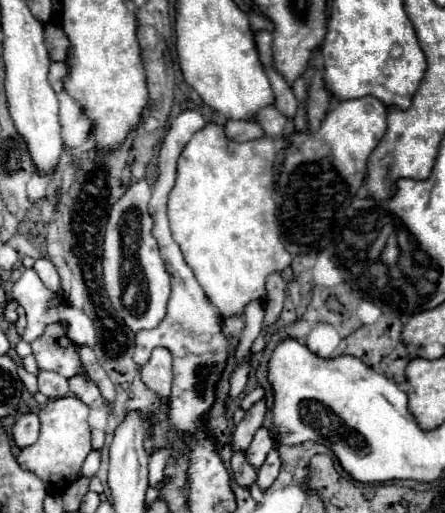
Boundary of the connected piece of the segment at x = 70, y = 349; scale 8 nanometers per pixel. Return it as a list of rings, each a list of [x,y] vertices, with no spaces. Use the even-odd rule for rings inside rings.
[[[49,325],[45,333],[31,343],[31,347],[41,369],[57,371],[63,377],[83,373],[77,347],[65,337],[61,325]]]

